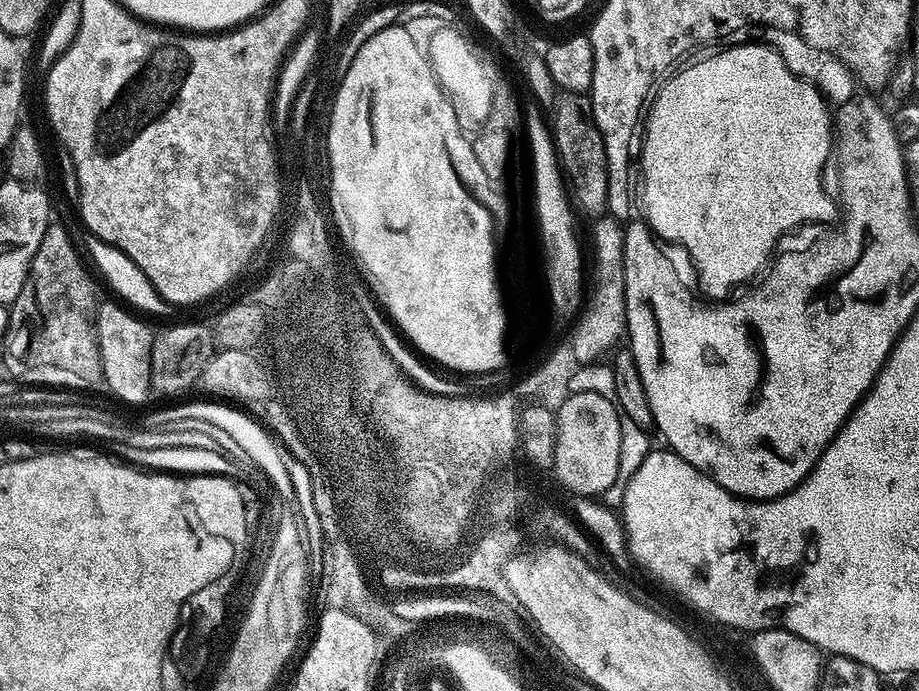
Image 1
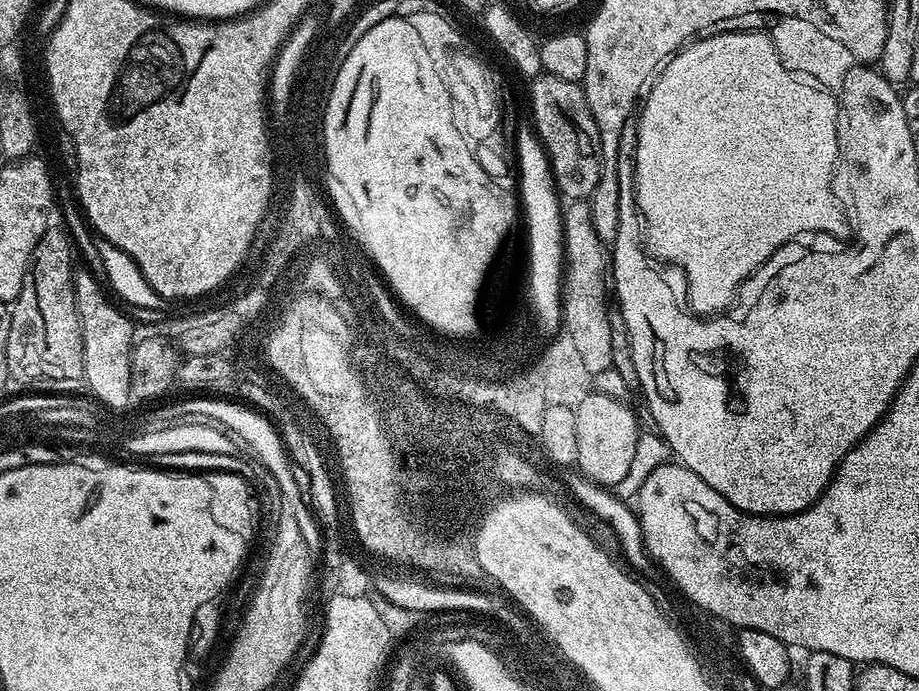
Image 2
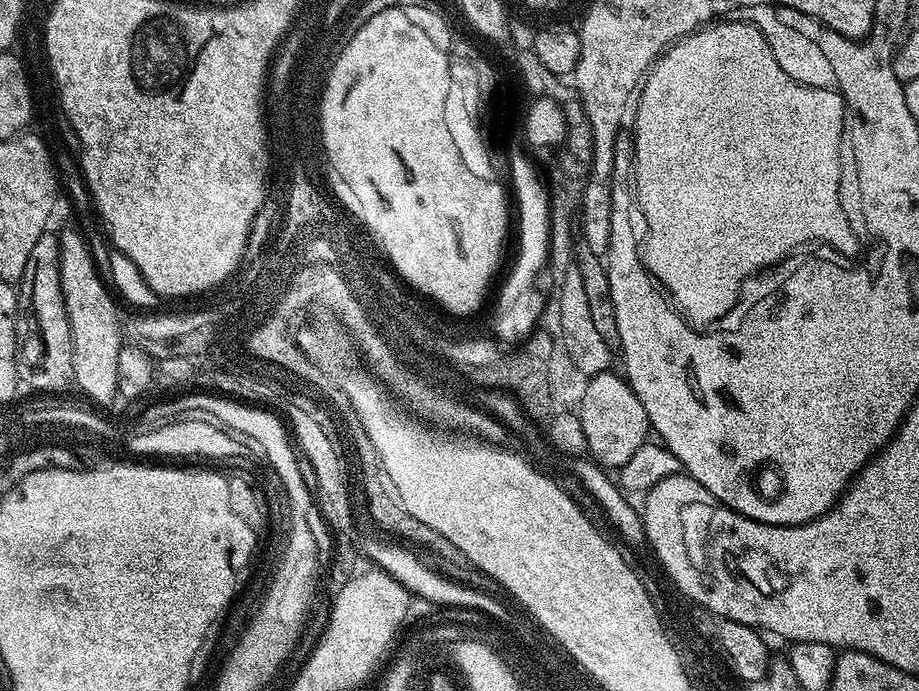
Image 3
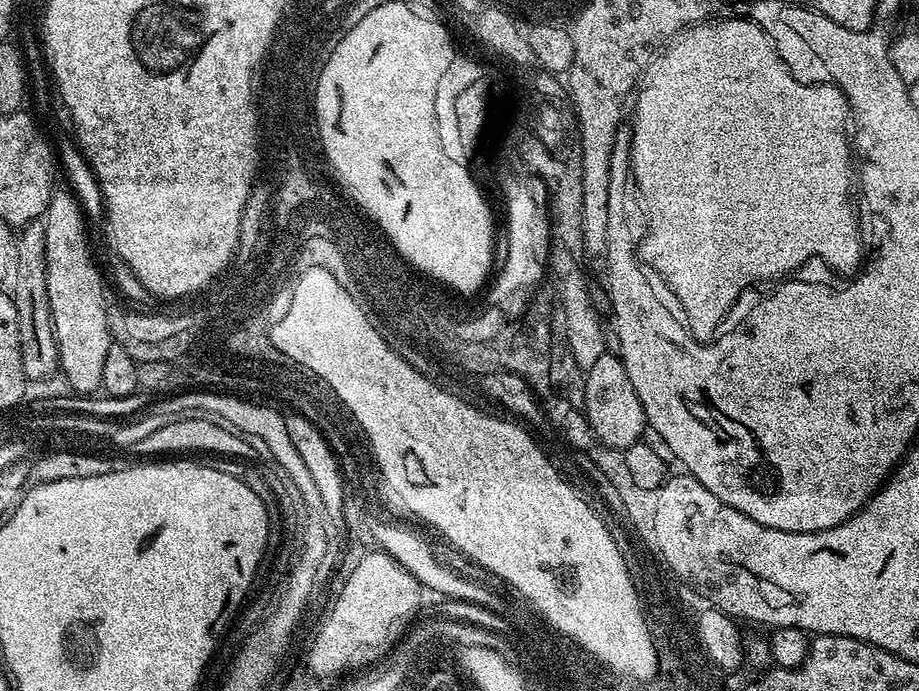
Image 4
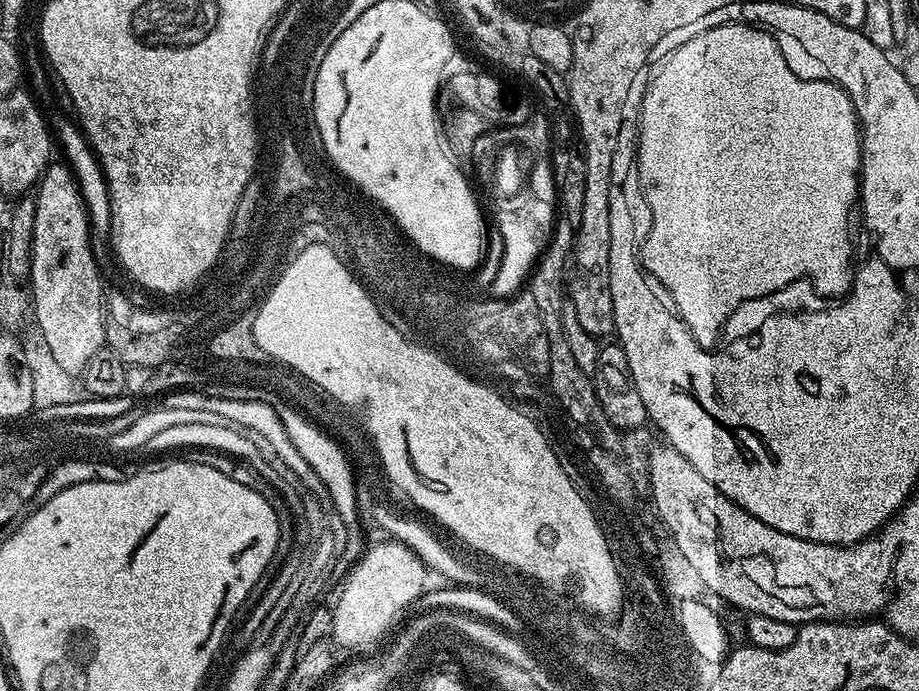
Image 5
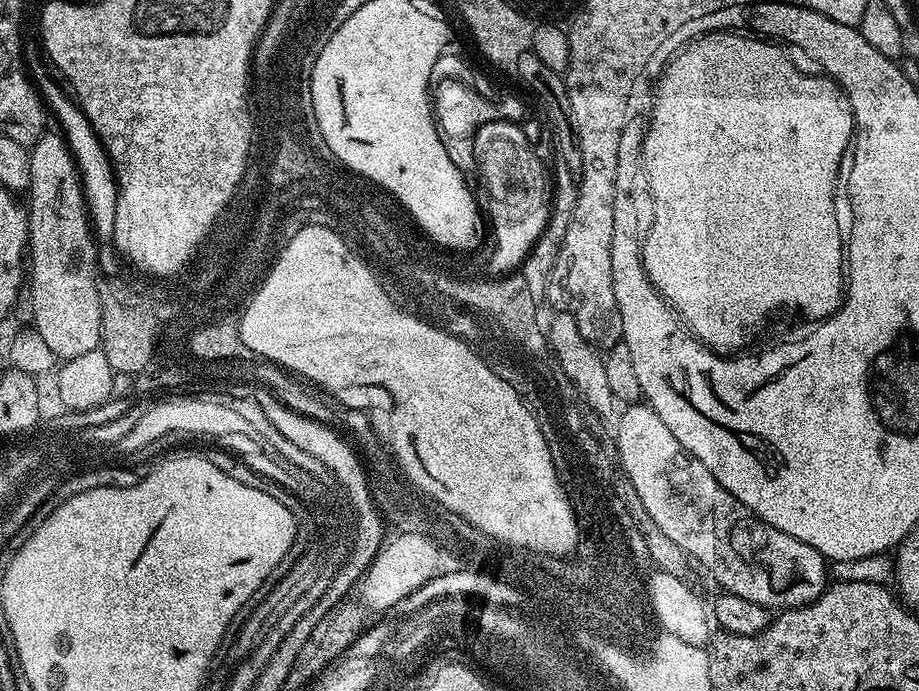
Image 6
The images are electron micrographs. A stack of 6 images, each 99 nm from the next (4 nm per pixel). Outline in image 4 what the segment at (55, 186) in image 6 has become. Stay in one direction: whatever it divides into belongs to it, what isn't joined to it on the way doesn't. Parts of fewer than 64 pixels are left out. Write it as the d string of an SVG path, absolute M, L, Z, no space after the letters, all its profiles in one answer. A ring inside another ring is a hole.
M63 191L53 195L42 217L46 226L46 294L58 346L59 371L73 393L96 394L101 391L102 366L106 366L106 354L114 342L108 328L110 303L104 297L104 280L88 245L85 212L71 191Z

